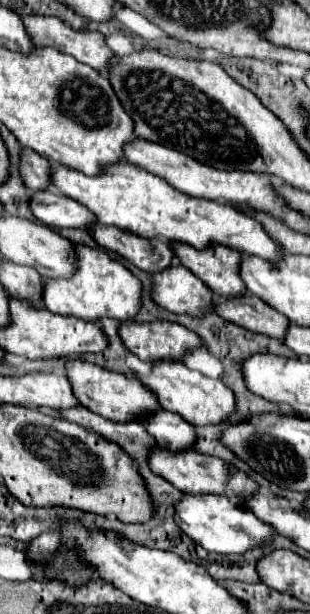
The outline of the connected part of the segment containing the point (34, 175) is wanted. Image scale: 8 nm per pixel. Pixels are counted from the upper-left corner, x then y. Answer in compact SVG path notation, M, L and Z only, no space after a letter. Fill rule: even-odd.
M29 147L21 149L21 163L19 163L19 173L21 179L25 183L25 187L35 193L41 189L49 187L49 161L45 157L41 157L39 153L35 153Z

